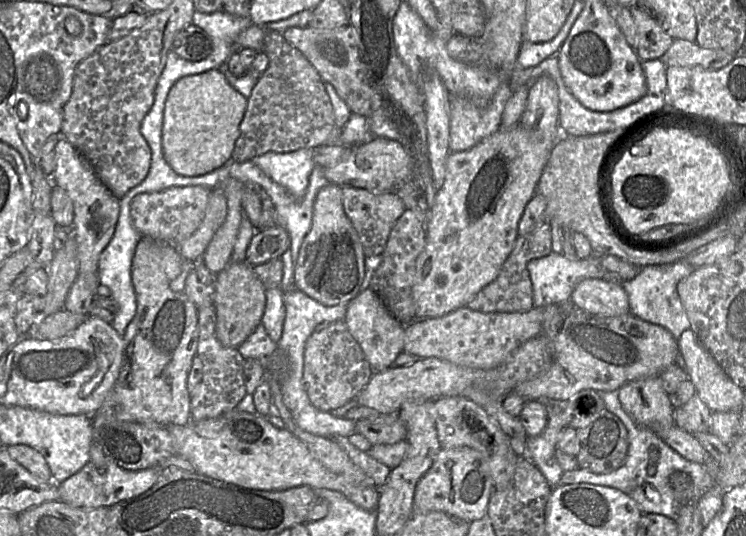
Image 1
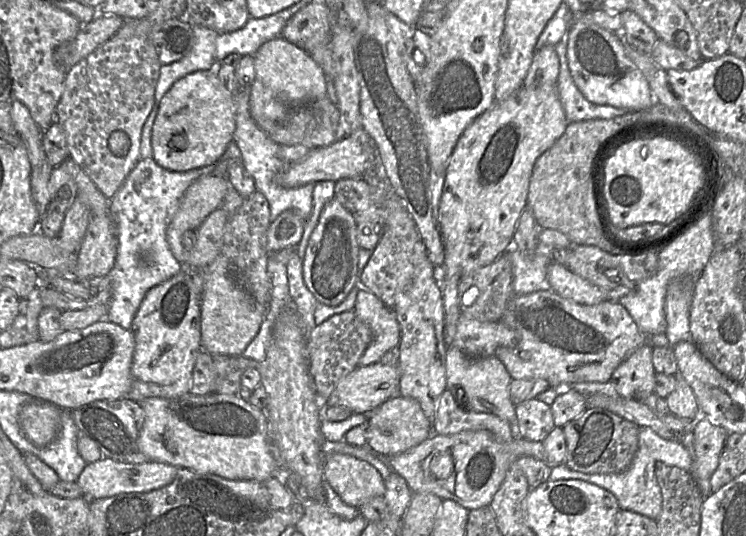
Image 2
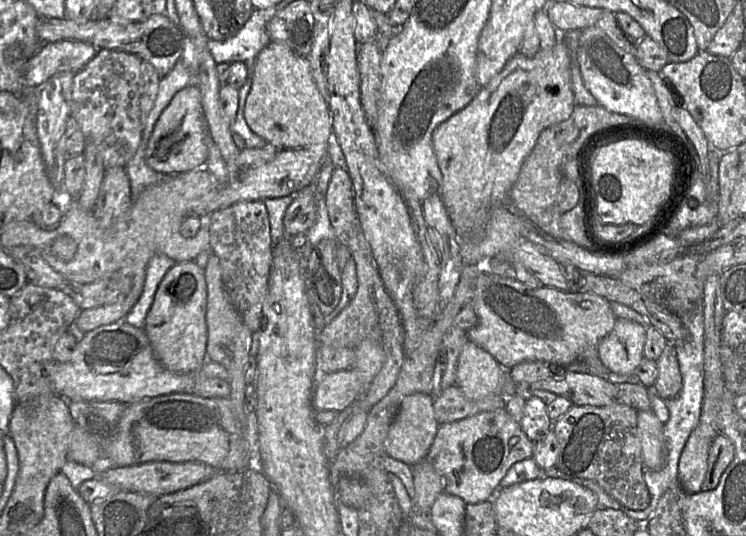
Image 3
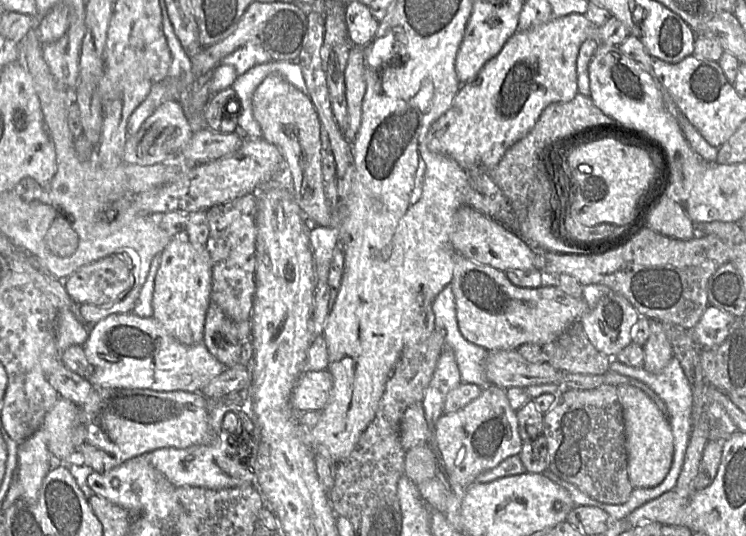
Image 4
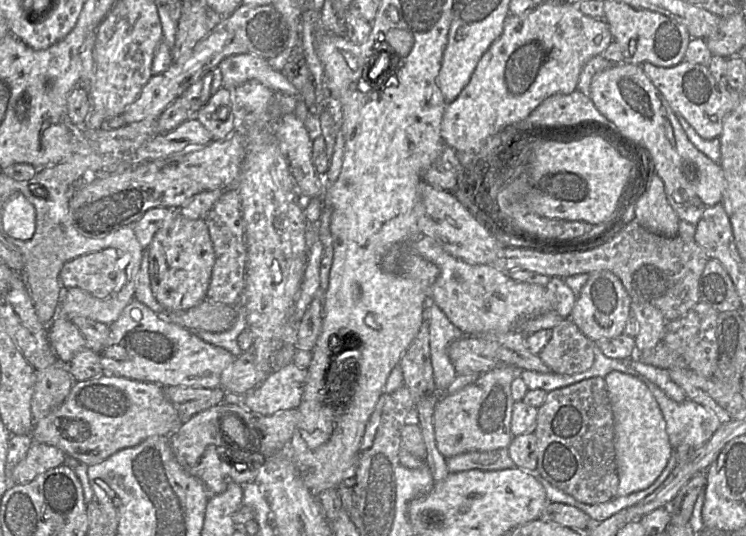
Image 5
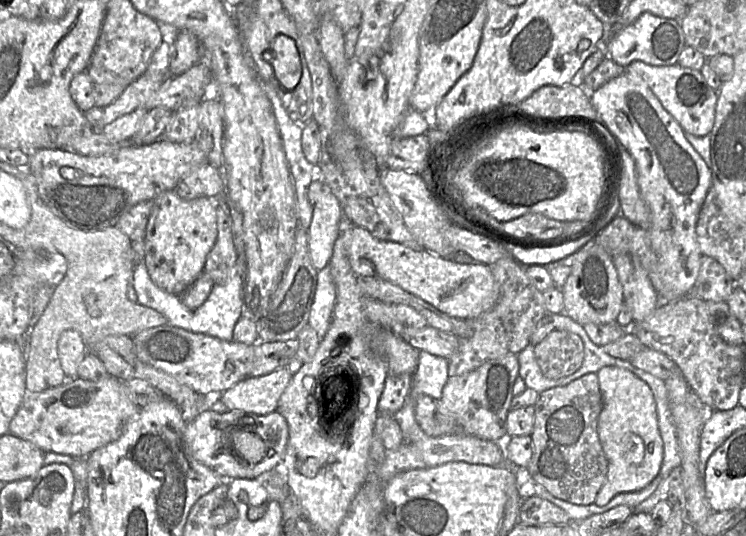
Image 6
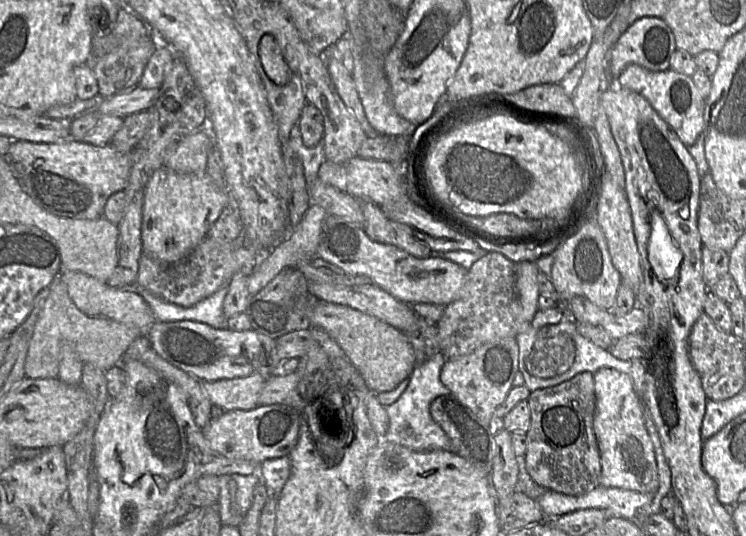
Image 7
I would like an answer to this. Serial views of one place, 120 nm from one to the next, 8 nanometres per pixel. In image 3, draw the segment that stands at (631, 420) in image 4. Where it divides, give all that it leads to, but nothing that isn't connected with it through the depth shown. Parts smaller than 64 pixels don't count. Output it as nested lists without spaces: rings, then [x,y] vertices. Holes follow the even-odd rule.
[[[652,410],[637,411],[637,428],[643,465],[654,471],[661,470],[668,456],[667,442],[663,433],[664,424]]]

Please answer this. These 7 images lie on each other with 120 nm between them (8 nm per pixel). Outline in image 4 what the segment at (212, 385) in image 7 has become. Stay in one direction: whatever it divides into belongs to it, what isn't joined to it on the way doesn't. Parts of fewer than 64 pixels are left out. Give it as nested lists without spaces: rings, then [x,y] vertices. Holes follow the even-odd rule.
[[[305,370],[299,377],[290,397],[294,412],[321,411],[327,404],[333,387],[328,370]]]

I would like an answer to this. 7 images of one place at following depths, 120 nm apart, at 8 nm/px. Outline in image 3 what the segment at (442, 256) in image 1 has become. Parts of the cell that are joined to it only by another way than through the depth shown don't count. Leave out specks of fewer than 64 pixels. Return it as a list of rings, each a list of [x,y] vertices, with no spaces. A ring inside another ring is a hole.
[[[561,39],[553,47],[541,50],[533,57],[517,53],[469,105],[435,129],[432,142],[443,176],[441,197],[457,233],[461,233],[464,227],[464,215],[473,215],[477,210],[490,209],[495,205],[505,205],[521,167],[541,132],[567,120],[574,108],[569,50]]]

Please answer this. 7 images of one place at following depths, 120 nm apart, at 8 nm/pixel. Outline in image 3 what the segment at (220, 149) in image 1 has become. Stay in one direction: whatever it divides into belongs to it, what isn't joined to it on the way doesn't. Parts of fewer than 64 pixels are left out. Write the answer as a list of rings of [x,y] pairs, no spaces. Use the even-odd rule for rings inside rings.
[[[195,83],[176,92],[155,122],[145,148],[145,162],[163,174],[176,174],[205,165],[208,155],[207,126],[201,103],[201,93]]]

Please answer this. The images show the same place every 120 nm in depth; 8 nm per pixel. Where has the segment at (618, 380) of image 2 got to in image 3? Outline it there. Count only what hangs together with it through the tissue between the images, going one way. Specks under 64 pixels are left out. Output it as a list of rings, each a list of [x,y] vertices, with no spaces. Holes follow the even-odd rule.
[[[617,318],[612,331],[602,338],[596,351],[609,372],[633,375],[644,357],[646,326]]]

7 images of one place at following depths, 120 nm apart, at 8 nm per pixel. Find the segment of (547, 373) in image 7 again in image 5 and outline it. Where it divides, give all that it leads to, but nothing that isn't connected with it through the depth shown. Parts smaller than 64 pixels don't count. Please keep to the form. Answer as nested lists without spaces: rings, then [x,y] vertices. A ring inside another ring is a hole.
[[[564,318],[552,329],[552,337],[538,357],[553,373],[574,375],[591,368],[594,350],[591,340],[570,318]]]

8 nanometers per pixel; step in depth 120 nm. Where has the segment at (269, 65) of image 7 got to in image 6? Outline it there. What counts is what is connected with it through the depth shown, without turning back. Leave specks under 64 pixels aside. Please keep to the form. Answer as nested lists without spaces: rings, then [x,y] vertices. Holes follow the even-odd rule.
[[[286,35],[276,36],[265,51],[264,58],[271,64],[279,85],[292,90],[298,84],[302,67],[295,42]]]

